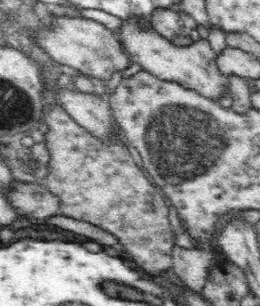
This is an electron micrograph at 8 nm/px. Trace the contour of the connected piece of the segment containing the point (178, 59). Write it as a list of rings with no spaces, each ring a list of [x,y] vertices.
[[[130,16],[121,19],[118,36],[125,53],[132,63],[137,63],[140,70],[152,73],[165,81],[178,83],[187,89],[195,90],[202,96],[218,96],[226,86],[226,75],[219,71],[214,50],[208,40],[189,41],[186,44],[173,43],[158,34],[153,24],[146,25],[142,16]]]

